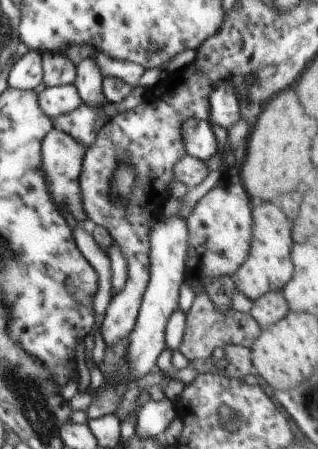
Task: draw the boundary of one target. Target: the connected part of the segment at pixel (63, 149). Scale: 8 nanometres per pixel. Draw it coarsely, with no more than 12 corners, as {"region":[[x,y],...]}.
{"region":[[55,126],[42,139],[46,188],[58,210],[89,222],[80,173],[88,146]]}

